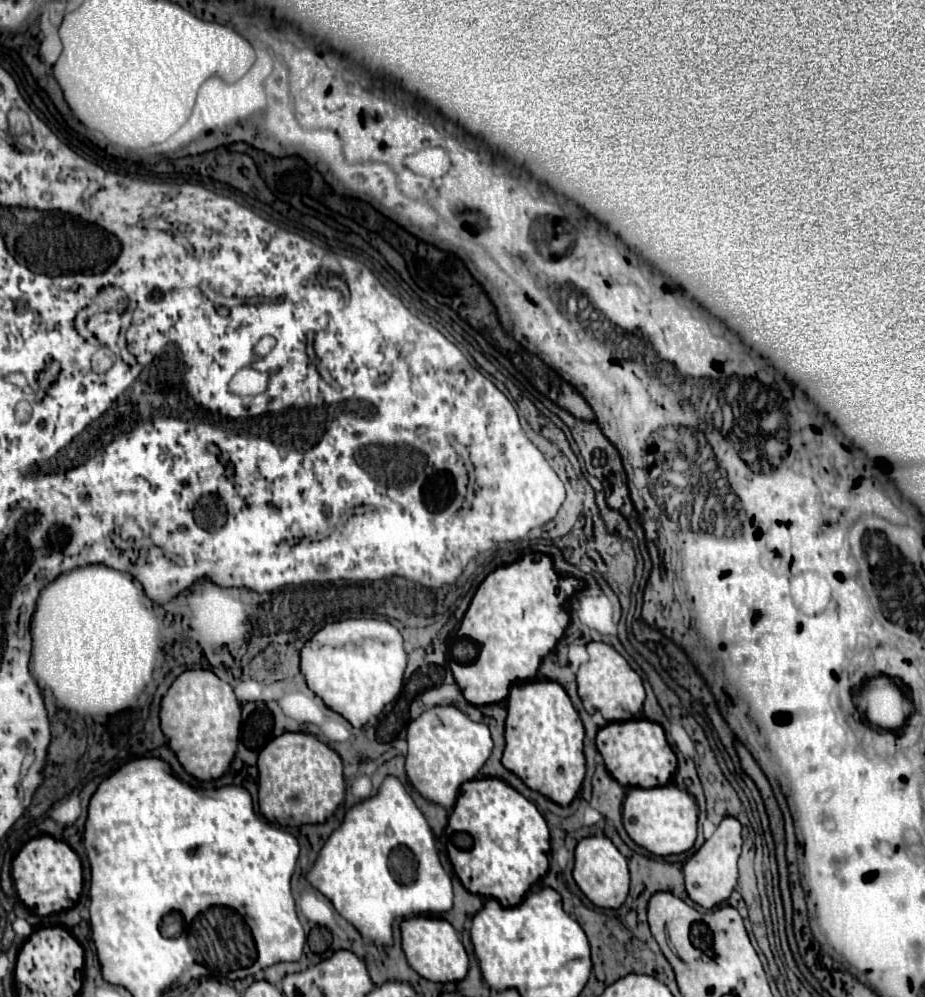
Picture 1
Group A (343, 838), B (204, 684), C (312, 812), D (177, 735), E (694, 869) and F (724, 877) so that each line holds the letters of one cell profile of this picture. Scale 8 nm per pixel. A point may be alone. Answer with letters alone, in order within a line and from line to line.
A
B D
C
E F

